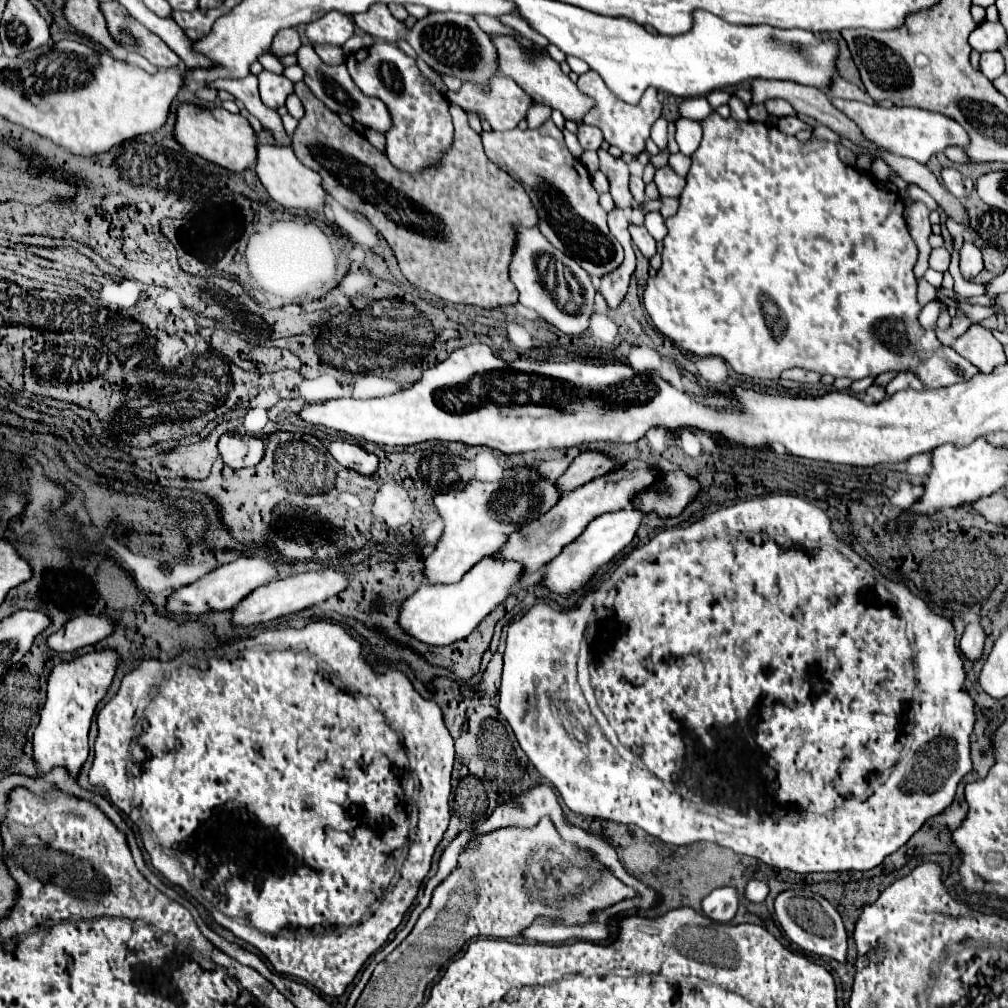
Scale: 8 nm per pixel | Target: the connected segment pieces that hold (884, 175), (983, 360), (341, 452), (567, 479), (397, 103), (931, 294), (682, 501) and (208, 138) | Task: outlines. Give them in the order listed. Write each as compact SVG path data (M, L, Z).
M879 158L877 160L873 160L873 164L871 164L871 174L877 178L877 180L881 180L881 182L885 182L891 174L889 174L889 166L885 166L885 162L881 162Z
M971 326L963 336L953 342L953 350L975 364L981 372L993 372L993 366L1005 364L1001 342L983 326Z
M321 440L325 450L345 468L371 476L377 470L377 456L347 440Z
M599 450L583 452L573 460L573 464L567 468L567 472L561 478L557 478L557 486L563 492L571 492L571 490L583 486L585 482L591 482L593 478L609 474L615 466L617 466L617 462L613 458L609 458L605 452L599 452Z
M375 42L371 48L361 48L347 56L347 68L353 82L363 94L385 102L391 114L387 136L389 160L405 172L417 172L425 166L435 166L439 156L453 142L453 124L449 116L449 100L421 74L415 60L389 42Z
M923 278L919 280L919 294L917 294L917 300L919 300L921 306L925 306L925 304L931 302L931 300L935 300L935 288L933 288L929 282L925 282Z
M681 470L675 472L663 472L661 482L653 490L645 490L645 494L639 494L631 506L637 506L637 510L645 510L645 514L659 514L661 518L667 516L679 516L685 506L697 496L699 482L695 478L685 476Z
M183 102L177 108L177 118L173 126L173 138L179 142L181 148L185 148L191 154L197 154L205 158L207 162L213 162L221 168L243 172L245 168L253 166L257 160L257 136L253 128L249 126L247 118L241 114L231 114L225 108L201 108L189 102Z

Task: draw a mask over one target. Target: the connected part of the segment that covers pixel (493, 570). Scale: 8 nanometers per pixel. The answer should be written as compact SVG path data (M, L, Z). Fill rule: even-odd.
M485 556L457 584L421 584L399 610L399 624L417 640L431 646L447 646L471 634L471 630L497 606L501 606L523 580L523 566L515 560Z

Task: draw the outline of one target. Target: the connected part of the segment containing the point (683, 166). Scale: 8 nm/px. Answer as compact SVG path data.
M677 152L677 154L671 154L671 156L669 156L669 166L671 166L673 172L677 172L681 178L685 178L687 172L689 172L691 160L689 160L687 156L683 156L681 152Z

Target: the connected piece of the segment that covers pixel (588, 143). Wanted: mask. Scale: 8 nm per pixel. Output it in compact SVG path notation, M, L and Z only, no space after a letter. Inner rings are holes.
M579 124L577 138L579 138L579 144L583 146L583 150L597 150L603 142L601 132L595 126L587 126L587 124Z

